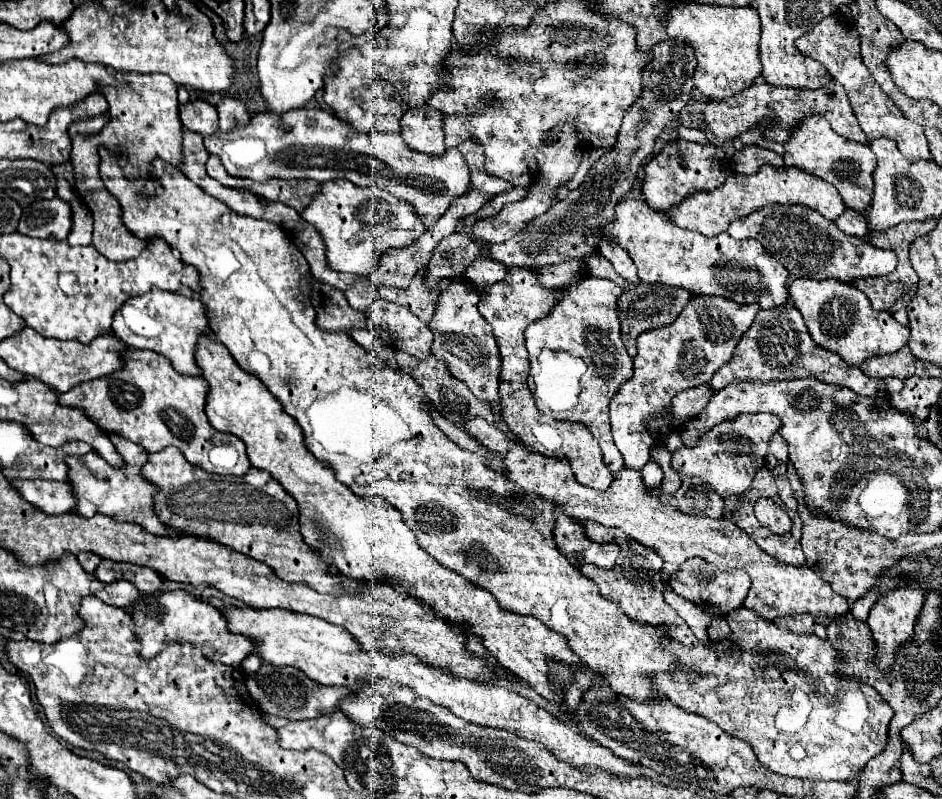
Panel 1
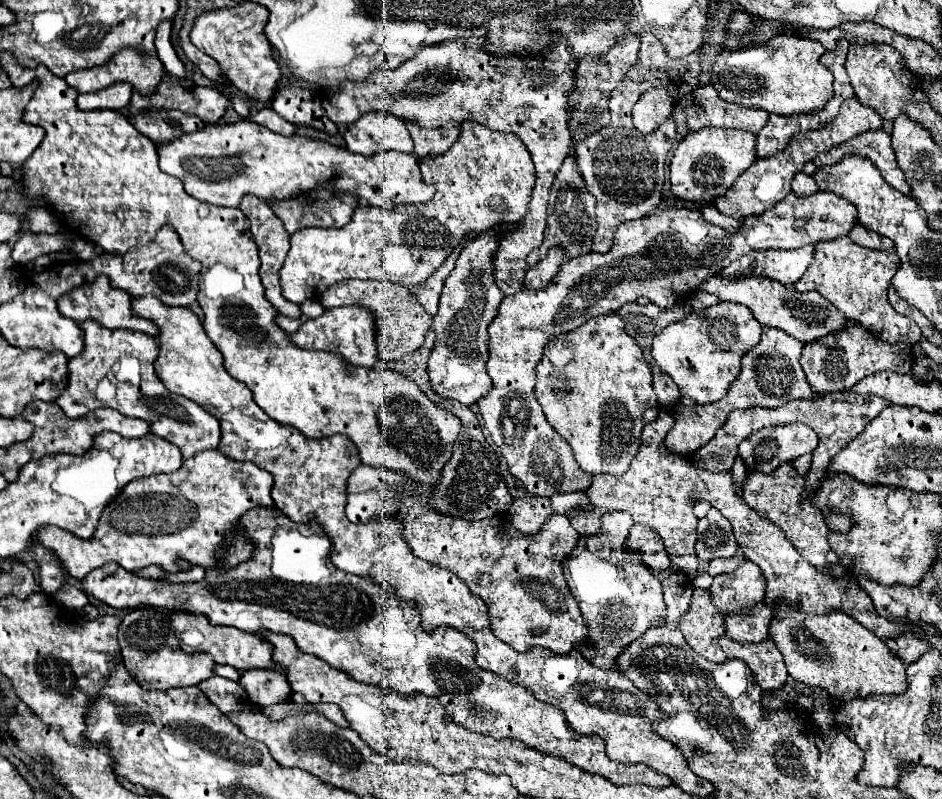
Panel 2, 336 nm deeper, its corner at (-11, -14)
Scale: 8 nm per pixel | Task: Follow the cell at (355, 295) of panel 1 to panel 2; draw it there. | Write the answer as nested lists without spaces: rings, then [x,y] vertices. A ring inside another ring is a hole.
[[[367,307],[327,309],[321,317],[303,323],[299,331],[291,335],[291,339],[303,349],[341,353],[345,361],[353,365],[373,367],[377,363],[377,319],[373,319],[373,311],[369,311]]]

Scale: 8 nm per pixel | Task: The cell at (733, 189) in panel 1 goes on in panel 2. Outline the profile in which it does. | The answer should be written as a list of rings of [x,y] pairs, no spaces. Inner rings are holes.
[[[791,191],[781,203],[777,203],[777,207],[761,215],[747,215],[745,219],[741,219],[741,227],[733,235],[729,235],[723,227],[713,227],[713,223],[709,223],[701,215],[699,207],[693,207],[693,209],[667,207],[657,215],[621,223],[621,227],[615,233],[613,247],[607,253],[603,255],[587,253],[587,255],[571,259],[569,263],[563,263],[555,279],[545,289],[529,291],[525,287],[515,295],[507,295],[501,301],[495,319],[489,323],[487,373],[493,379],[493,389],[485,397],[481,397],[477,405],[485,421],[485,427],[489,429],[493,437],[493,443],[499,447],[501,455],[505,457],[509,465],[511,475],[517,477],[531,495],[537,495],[537,497],[551,497],[555,493],[587,491],[589,483],[593,481],[591,475],[585,475],[585,471],[577,467],[577,461],[573,459],[573,449],[569,447],[569,443],[565,443],[565,439],[561,439],[561,435],[557,435],[557,431],[549,427],[549,421],[545,419],[541,405],[537,403],[537,397],[533,395],[533,387],[537,383],[535,367],[541,361],[545,345],[551,343],[557,335],[569,333],[597,315],[615,313],[625,303],[633,303],[639,297],[647,297],[651,303],[667,309],[673,303],[681,301],[699,283],[717,275],[723,267],[727,267],[741,255],[747,255],[759,249],[797,249],[809,243],[831,241],[831,239],[847,235],[853,229],[853,225],[857,225],[857,209],[849,201],[829,191],[819,191],[809,197],[799,197],[797,193]]]

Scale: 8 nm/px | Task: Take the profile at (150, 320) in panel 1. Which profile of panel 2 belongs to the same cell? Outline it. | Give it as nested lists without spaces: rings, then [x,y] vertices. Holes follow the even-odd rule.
[[[97,277],[93,283],[87,283],[79,289],[73,289],[71,293],[63,295],[59,301],[59,311],[61,315],[77,321],[77,323],[83,323],[87,319],[91,321],[97,321],[99,325],[107,327],[107,329],[129,329],[129,331],[141,331],[141,333],[147,333],[151,337],[159,337],[159,327],[149,321],[149,319],[141,319],[137,315],[133,315],[133,307],[131,307],[131,295],[127,291],[121,291],[121,289],[113,289],[109,285],[109,279],[107,277]]]

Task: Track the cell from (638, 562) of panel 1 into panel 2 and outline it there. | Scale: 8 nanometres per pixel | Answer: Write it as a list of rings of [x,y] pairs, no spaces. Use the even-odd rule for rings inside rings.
[[[695,589],[689,611],[681,615],[681,633],[685,641],[705,659],[713,663],[727,661],[725,653],[717,645],[717,637],[725,633],[723,615],[711,603],[709,591]]]

